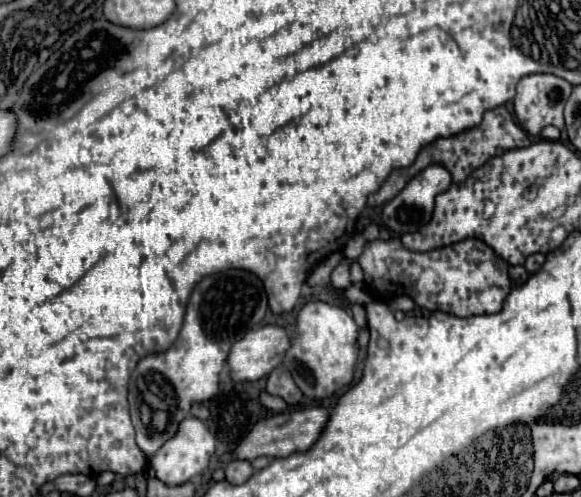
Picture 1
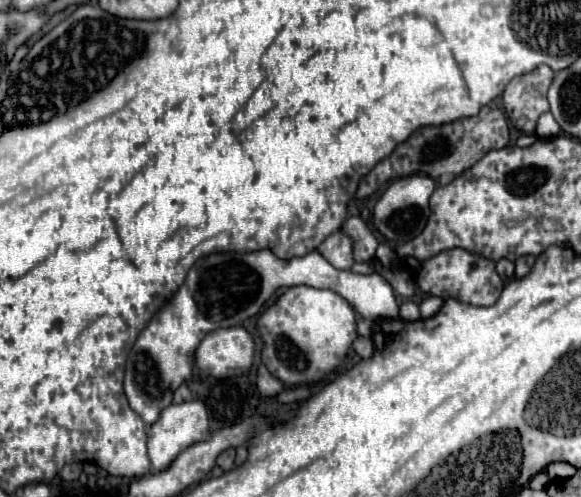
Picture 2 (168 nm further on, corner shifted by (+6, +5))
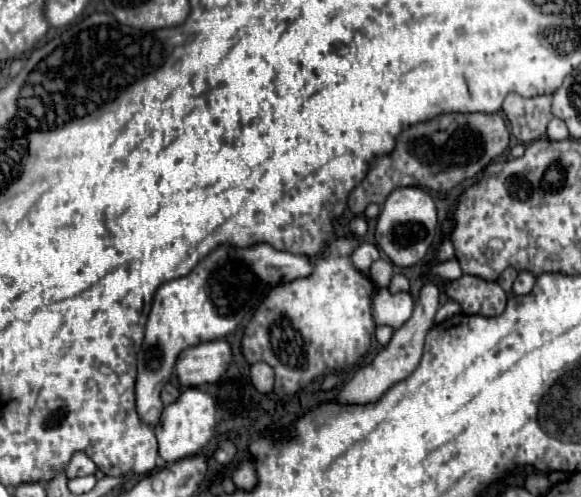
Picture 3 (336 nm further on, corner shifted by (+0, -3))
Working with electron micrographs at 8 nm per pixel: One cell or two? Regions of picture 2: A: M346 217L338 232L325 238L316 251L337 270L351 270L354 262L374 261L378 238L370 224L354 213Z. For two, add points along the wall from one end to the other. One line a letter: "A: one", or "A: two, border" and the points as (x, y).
A: two, border (340, 231), (342, 230), (351, 238), (353, 257), (356, 260)

